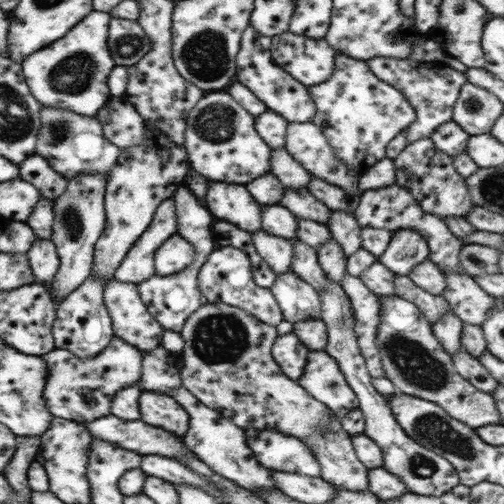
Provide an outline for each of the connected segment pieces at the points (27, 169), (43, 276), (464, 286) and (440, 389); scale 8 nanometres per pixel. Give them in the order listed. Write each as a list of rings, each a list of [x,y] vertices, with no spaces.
[[[40,155],[30,156],[19,165],[20,179],[30,183],[34,189],[38,189],[41,197],[56,200],[58,196],[66,194],[68,180],[55,172],[48,162]]]
[[[36,239],[26,255],[35,282],[40,285],[52,283],[61,266],[55,244],[50,239]]]
[[[445,272],[444,277],[448,286],[441,295],[449,302],[451,311],[463,323],[481,326],[496,298],[486,294],[469,275]]]
[[[396,295],[381,297],[377,347],[384,376],[404,393],[441,406],[450,417],[470,428],[501,424],[499,410],[490,393],[478,390],[453,365],[451,355],[434,336],[431,322],[409,300]]]

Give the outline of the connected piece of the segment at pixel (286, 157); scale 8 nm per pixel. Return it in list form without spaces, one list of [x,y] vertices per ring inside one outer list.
[[[285,148],[272,149],[271,174],[288,190],[304,190],[312,176],[292,158]]]

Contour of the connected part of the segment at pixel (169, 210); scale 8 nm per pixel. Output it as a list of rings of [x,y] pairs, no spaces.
[[[174,198],[162,201],[156,209],[152,223],[126,253],[112,279],[137,286],[152,279],[157,274],[156,252],[165,240],[177,234],[178,224],[178,209]]]

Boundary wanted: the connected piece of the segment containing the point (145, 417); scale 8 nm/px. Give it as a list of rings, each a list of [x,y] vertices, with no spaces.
[[[141,391],[139,398],[141,420],[154,427],[183,437],[190,427],[190,418],[170,393]]]

